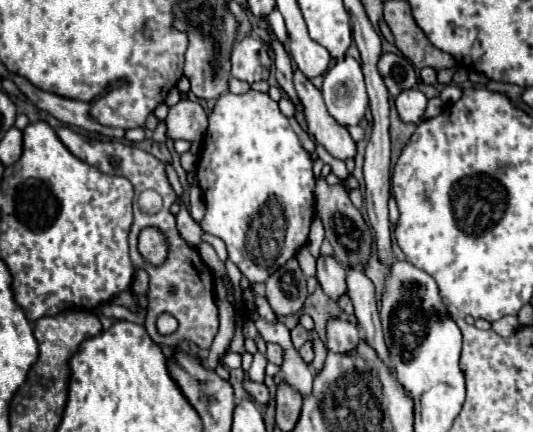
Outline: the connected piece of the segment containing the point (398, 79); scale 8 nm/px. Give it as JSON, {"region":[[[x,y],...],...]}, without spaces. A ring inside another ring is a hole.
{"region":[[[382,54],[378,60],[378,72],[384,78],[384,84],[392,96],[398,96],[402,90],[416,86],[416,72],[408,58],[400,54]]]}

